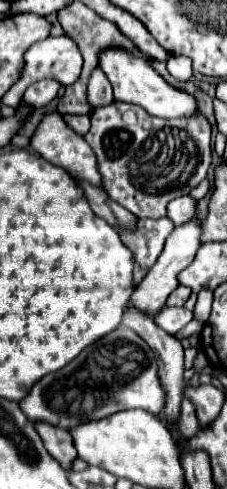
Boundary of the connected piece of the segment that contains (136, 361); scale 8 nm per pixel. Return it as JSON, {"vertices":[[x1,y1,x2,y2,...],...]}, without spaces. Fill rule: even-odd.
{"vertices":[[117,327,115,331,111,331,109,335,101,337,99,341,95,341,93,345,89,345,87,349,83,349,79,353,79,357,75,357,69,365,65,365,63,369,45,375,41,381,37,381,31,391,27,393,27,397,23,399,23,413,25,417,29,417,33,423,35,421,43,421,61,429,73,429,77,425,89,423,93,419,103,419,109,417,117,411,125,411,125,409,145,409,149,413,159,413,163,409,163,389,159,385,157,379,157,363,153,357,153,351,149,349,149,345,131,329,127,327]]}

